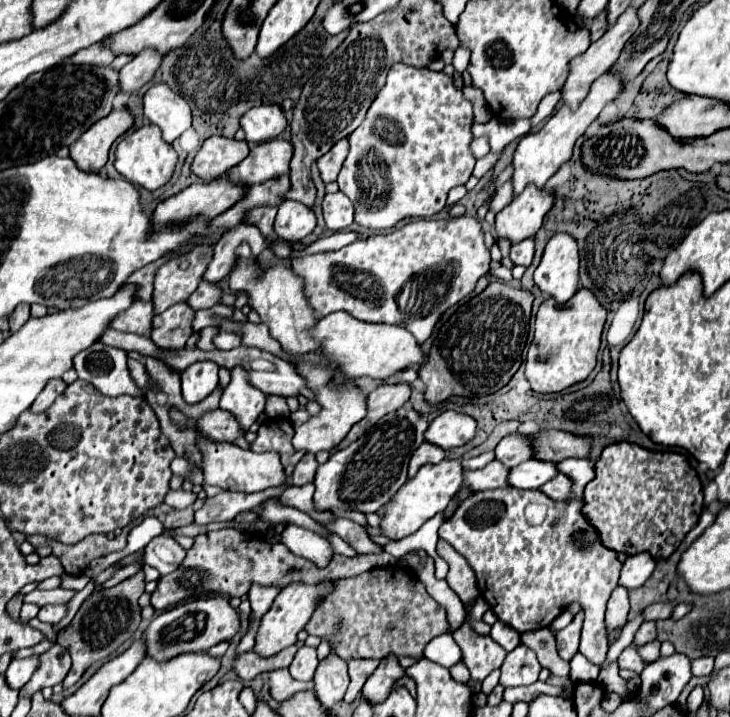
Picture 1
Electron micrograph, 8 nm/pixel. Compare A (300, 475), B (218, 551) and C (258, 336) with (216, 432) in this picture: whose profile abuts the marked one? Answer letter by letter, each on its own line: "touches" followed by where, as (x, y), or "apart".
A: apart
B: apart
C: apart

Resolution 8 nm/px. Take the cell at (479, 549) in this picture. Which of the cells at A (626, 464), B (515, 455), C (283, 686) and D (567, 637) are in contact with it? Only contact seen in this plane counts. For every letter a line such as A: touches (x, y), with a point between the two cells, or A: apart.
A: touches (595, 528)
B: apart
C: apart
D: touches (581, 629)

